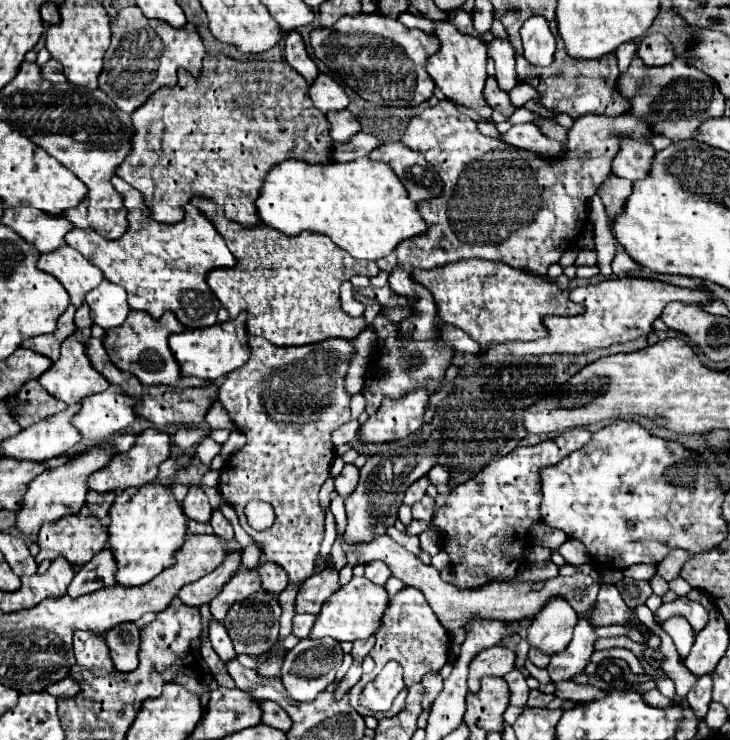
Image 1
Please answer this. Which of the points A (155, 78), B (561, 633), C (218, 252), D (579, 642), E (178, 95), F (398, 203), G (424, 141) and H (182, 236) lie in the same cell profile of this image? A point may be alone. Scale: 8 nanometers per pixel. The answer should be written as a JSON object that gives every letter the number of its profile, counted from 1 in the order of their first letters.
{"A":1,"B":2,"C":3,"D":4,"E":5,"F":6,"G":7,"H":3}

